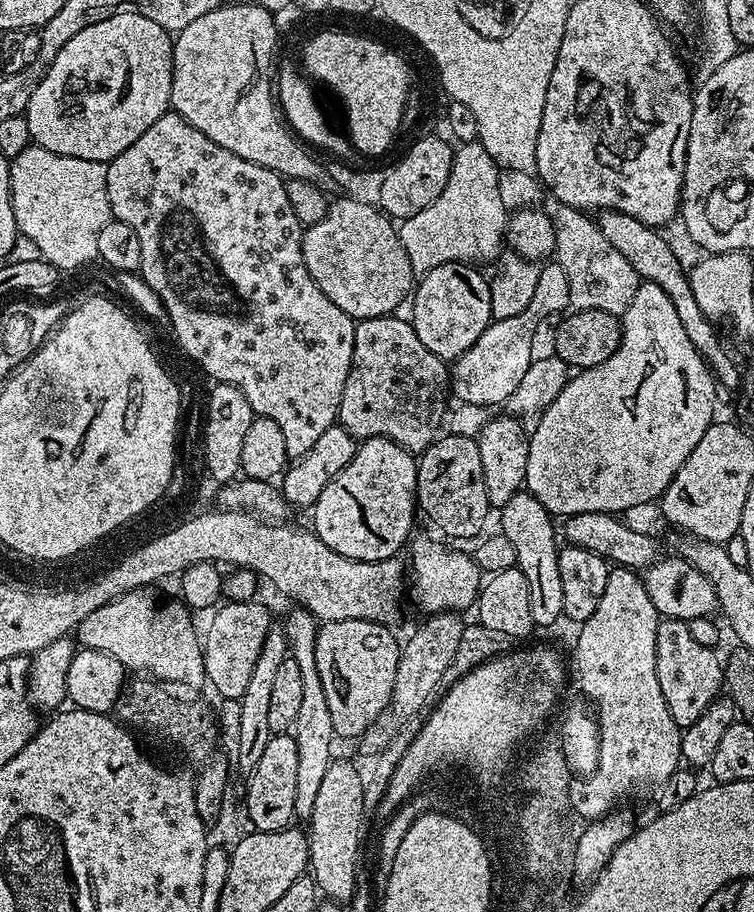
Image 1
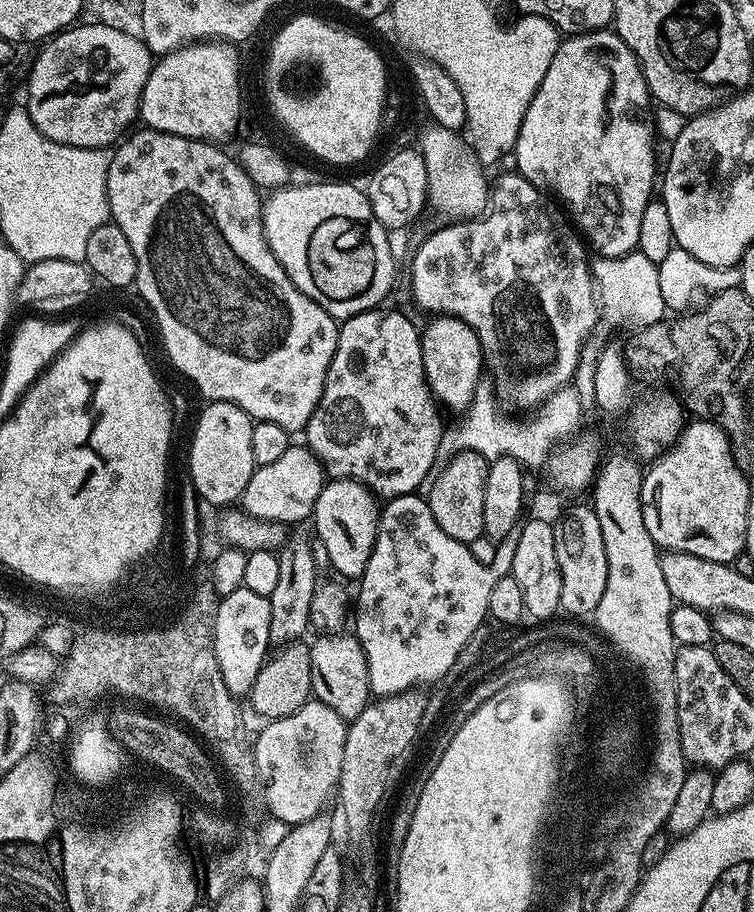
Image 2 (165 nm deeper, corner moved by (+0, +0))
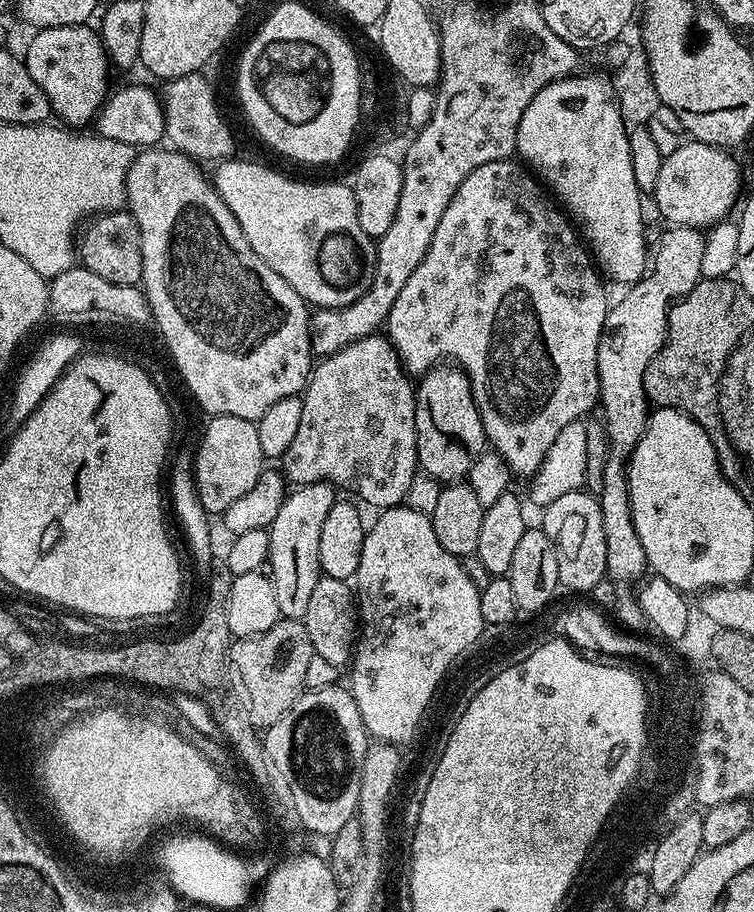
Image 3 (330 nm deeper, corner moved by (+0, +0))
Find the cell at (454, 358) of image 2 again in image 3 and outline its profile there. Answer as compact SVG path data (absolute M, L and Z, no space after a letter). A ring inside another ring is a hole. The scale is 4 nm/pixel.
M441 362L423 376L415 385L416 390L416 458L419 467L439 482L460 482L469 475L473 462L485 451L486 437L480 411L472 397L468 375L459 367Z

